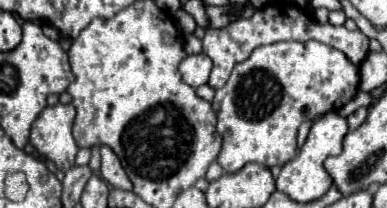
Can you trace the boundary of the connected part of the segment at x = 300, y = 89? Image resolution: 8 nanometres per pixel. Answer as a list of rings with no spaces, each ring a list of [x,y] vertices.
[[[274,42],[258,46],[248,60],[234,66],[228,82],[216,90],[214,110],[218,112],[216,130],[222,136],[222,152],[218,162],[224,172],[236,172],[246,162],[258,162],[266,166],[284,166],[296,156],[296,132],[304,120],[314,120],[322,114],[340,110],[358,90],[360,70],[340,50],[322,42]]]

